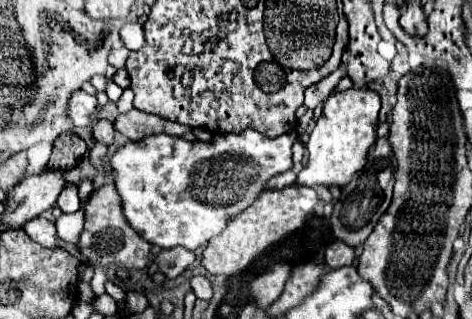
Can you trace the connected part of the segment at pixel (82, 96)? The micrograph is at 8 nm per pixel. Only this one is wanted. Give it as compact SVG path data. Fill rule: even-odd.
M78 91L72 95L68 115L74 121L74 125L86 127L86 125L98 121L98 113L100 113L100 105L94 95L88 95L84 91Z

